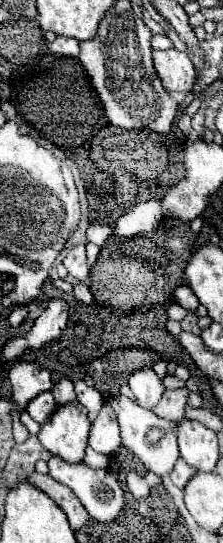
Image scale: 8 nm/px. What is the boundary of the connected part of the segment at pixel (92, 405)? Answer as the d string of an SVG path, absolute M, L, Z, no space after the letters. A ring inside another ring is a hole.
M83 380L75 382L75 392L77 392L77 400L89 410L89 418L95 420L95 416L103 408L103 396L95 388L89 388Z

